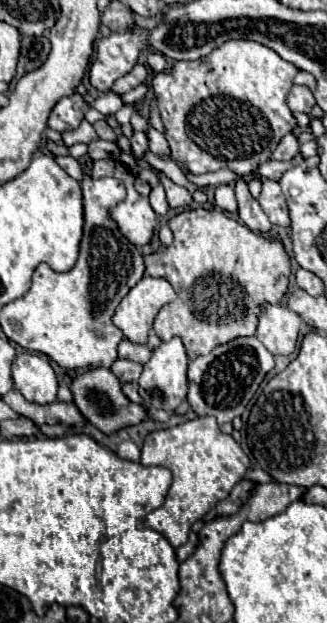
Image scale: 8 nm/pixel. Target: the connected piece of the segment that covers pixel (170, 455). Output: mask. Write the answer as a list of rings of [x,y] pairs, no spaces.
[[[204,415],[182,425],[154,431],[146,437],[142,447],[142,465],[160,465],[172,471],[172,485],[162,507],[146,517],[148,527],[162,531],[172,547],[180,547],[188,541],[188,531],[194,521],[202,519],[218,501],[230,495],[230,489],[244,479],[250,459],[232,435],[226,435],[216,425],[214,417]]]

